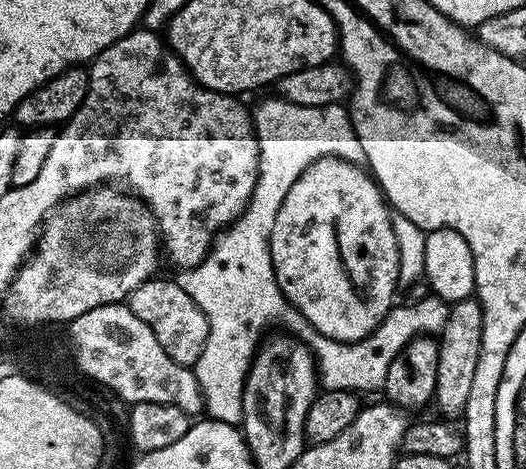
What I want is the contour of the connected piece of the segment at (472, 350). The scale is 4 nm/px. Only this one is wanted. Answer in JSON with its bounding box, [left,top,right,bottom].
[433,299,482,418]

